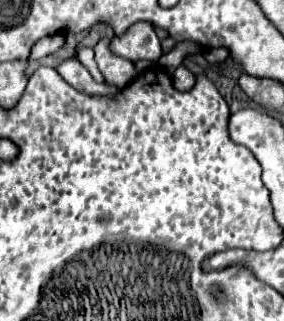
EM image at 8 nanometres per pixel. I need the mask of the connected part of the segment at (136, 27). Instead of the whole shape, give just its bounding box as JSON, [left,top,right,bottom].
[111,22,163,62]

